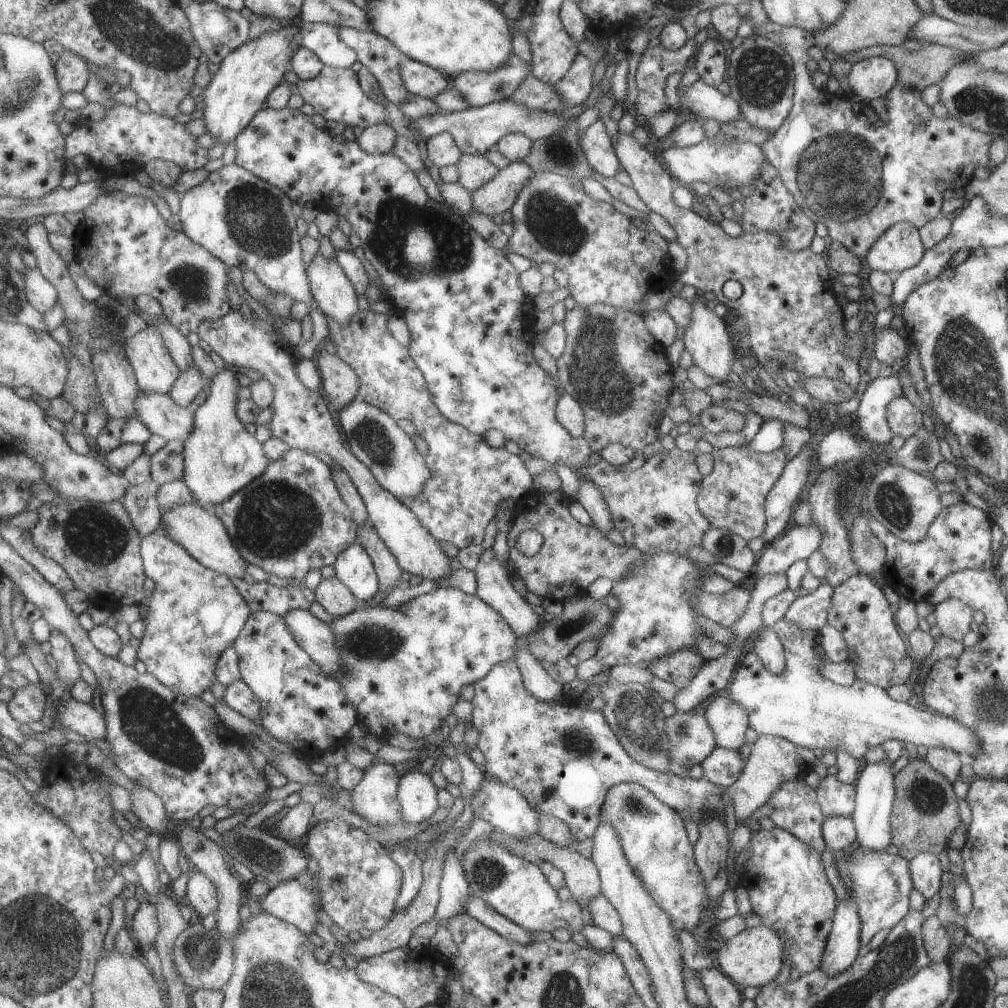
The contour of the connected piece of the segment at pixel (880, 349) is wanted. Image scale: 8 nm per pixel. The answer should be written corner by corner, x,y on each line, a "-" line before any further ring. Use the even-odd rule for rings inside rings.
889,326
874,330
874,347
873,356
879,360
881,364
887,364
889,368
893,368
896,376
899,370
905,366
907,348
906,340
900,337

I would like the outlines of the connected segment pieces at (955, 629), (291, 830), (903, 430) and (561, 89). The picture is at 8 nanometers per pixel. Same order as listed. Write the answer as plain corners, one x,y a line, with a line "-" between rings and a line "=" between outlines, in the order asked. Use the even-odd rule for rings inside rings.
945,598
934,605
932,613
941,635
961,641
969,631
974,611
968,603
957,598
=
302,801
295,805
279,822
281,838
292,843
297,842
313,828
315,804
=
893,398
886,408
886,421
892,436
909,438
922,426
921,412
906,398
=
580,52
575,59
575,64
565,74
565,78
555,83
555,88
563,98
563,102
571,107
583,104
591,93
592,75
592,62
587,56
583,56
583,52

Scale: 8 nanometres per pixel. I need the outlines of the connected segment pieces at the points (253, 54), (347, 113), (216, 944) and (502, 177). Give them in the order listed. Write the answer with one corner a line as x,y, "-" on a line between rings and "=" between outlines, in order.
300,20
284,22
283,30
267,32
255,40
249,40
234,50
220,64
219,70
204,87
200,98
204,99
204,124
217,144
231,144
251,121
263,110
269,95
284,81
285,74
292,71
292,58
302,45
=
325,65
321,74
311,80
299,78
297,82
299,93
303,95
307,104
310,104
317,114
320,114
326,120
335,120
341,122
343,126
349,126
356,130
360,127
363,131
376,124
388,122
388,108
380,102
371,100
360,83
358,72
351,68
337,68
331,65
=
201,923
190,925
177,938
173,950
173,962
183,976
185,984
193,991
201,989
219,990
225,986
235,972
236,936
225,936
216,926
207,930
=
521,161
509,163
500,169
490,183
471,192
475,210
489,216
505,214
505,210
512,210
519,198
519,192
535,174
530,164

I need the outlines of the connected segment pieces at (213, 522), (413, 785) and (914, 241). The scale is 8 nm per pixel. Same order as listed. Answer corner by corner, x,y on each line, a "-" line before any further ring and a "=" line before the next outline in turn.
200,503
173,506
171,510
163,513
162,523
169,530
169,536
182,544
183,548
191,553
191,556
194,556
207,568
222,573
231,579
242,579
247,573
247,560
242,552
239,552
239,548
235,546
226,524
209,507
=
416,771
404,774
400,780
399,802
409,823
424,823
439,810
439,788
430,777
=
893,223
865,253
864,261
871,271
883,271
893,276
915,266
925,249
911,223

